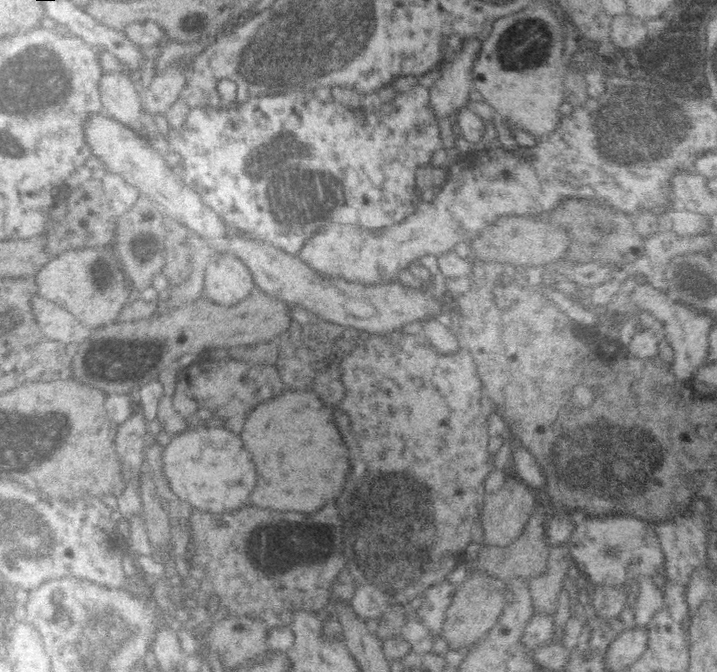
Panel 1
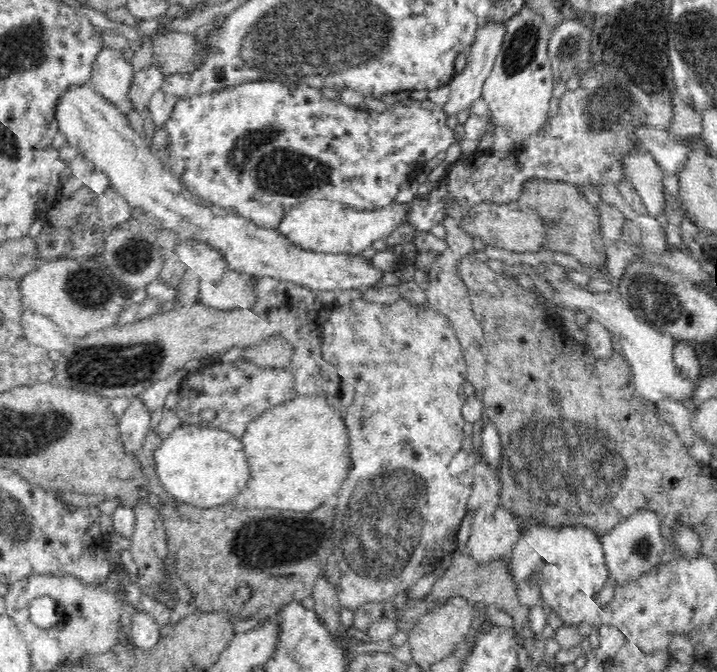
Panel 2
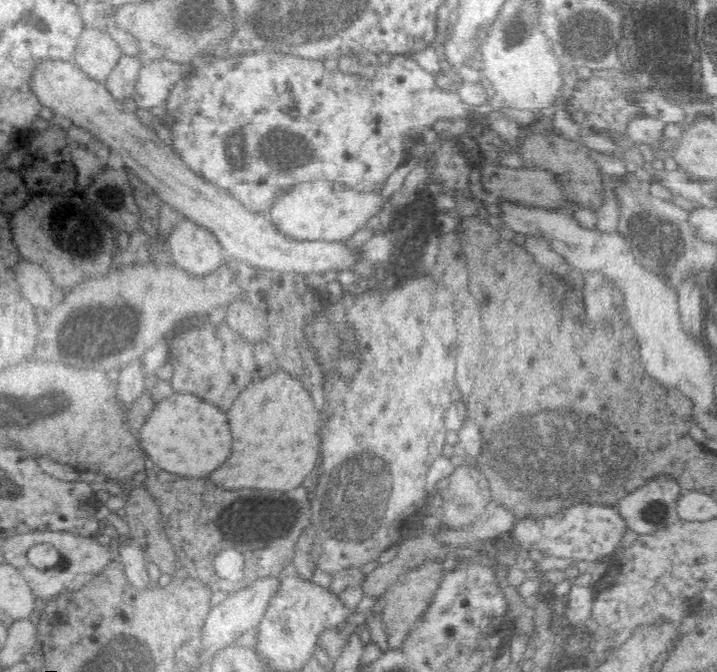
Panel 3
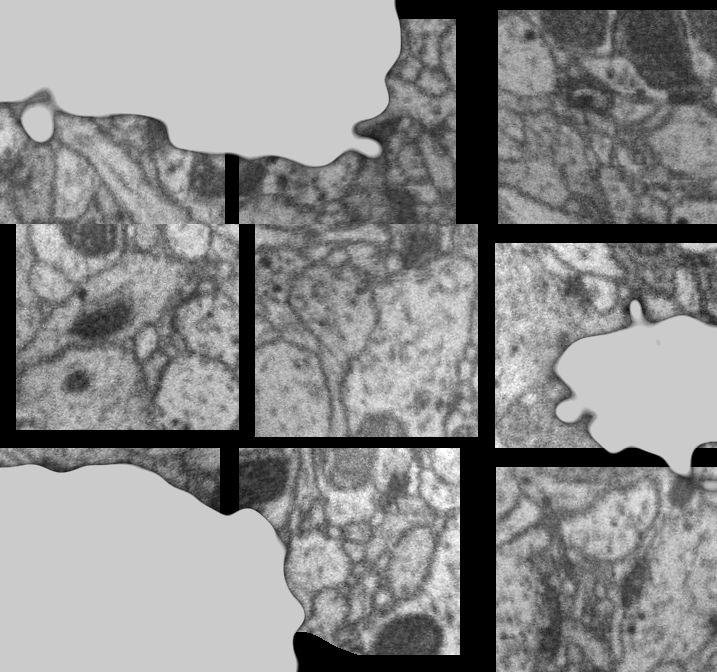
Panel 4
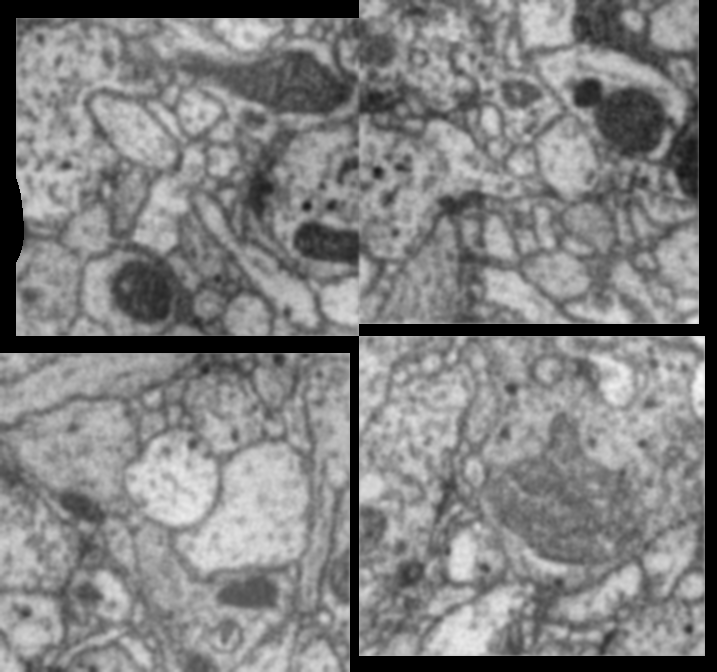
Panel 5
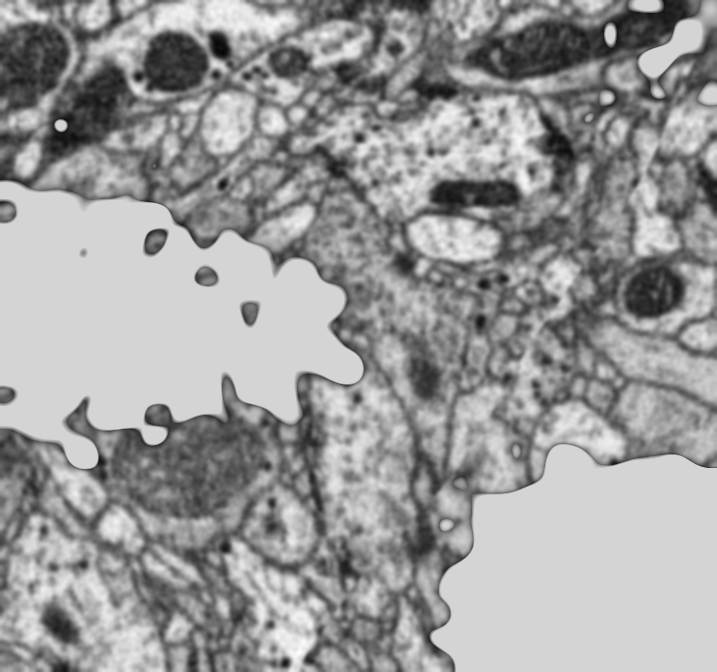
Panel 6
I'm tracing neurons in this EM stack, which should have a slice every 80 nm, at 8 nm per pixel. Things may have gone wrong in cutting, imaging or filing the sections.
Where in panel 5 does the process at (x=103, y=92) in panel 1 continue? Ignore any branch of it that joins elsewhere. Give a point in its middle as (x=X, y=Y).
(x=196, y=111)

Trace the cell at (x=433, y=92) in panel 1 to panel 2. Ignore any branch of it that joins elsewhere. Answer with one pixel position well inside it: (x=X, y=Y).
(x=466, y=88)

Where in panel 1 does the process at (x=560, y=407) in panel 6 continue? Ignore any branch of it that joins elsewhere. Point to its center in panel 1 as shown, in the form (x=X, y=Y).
(x=209, y=468)

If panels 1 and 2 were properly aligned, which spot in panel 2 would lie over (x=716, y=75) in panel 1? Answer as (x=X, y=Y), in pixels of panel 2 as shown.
(x=679, y=45)

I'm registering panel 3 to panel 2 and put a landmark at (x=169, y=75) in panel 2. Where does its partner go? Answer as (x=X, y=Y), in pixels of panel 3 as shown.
(x=157, y=52)

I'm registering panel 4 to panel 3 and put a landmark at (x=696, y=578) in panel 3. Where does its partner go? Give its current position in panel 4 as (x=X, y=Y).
(x=715, y=589)

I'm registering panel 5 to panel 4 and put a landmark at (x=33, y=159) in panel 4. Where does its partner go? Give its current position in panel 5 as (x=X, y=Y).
(x=125, y=184)

